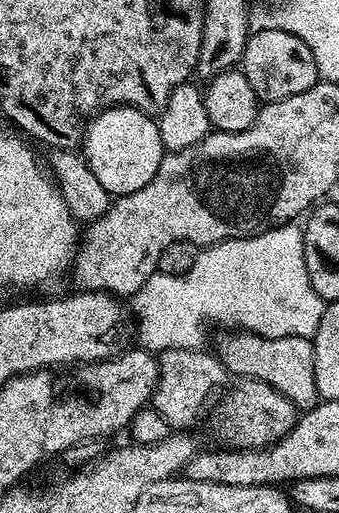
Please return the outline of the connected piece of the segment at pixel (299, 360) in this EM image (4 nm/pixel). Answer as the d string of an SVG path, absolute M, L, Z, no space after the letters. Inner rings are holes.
M251 331L227 333L219 343L217 354L228 373L260 379L283 394L300 412L312 411L321 401L315 376L315 344L305 337L265 337Z

